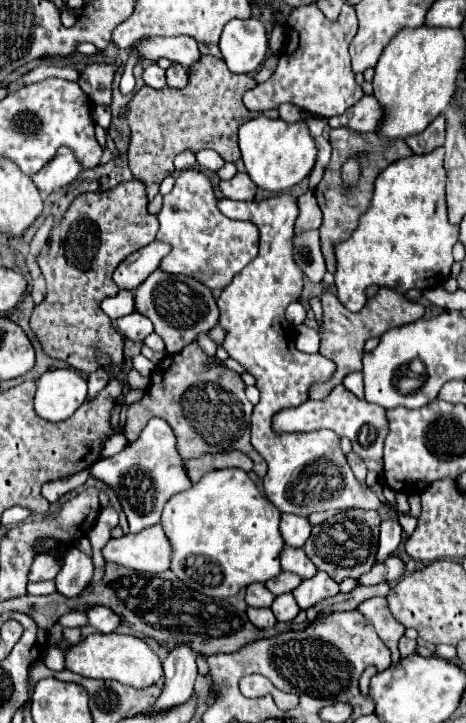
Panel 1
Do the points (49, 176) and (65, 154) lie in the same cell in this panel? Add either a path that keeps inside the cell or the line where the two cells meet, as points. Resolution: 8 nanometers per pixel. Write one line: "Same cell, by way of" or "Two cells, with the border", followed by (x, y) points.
Same cell, by way of (60, 165)

